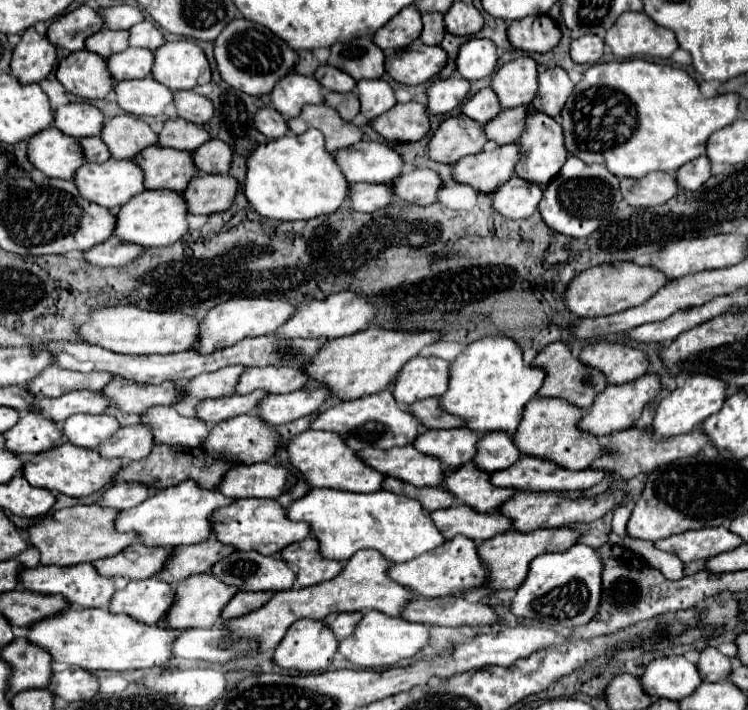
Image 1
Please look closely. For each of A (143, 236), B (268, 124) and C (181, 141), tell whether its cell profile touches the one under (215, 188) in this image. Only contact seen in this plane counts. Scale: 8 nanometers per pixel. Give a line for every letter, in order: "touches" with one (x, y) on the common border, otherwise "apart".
A: touches (184, 202)
B: apart
C: apart

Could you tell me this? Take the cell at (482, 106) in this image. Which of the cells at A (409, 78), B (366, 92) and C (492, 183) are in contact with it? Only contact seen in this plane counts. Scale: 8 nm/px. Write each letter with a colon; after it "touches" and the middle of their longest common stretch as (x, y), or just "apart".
A: apart
B: apart
C: apart

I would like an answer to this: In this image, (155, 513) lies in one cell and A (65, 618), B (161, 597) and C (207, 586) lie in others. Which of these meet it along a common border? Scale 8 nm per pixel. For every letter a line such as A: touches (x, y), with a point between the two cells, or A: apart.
A: apart
B: apart
C: apart

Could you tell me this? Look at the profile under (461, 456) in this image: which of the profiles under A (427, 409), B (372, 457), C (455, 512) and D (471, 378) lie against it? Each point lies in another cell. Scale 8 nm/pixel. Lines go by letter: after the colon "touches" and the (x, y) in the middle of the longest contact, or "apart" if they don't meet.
A: touches (444, 428)
B: touches (430, 454)
C: apart
D: touches (473, 430)

